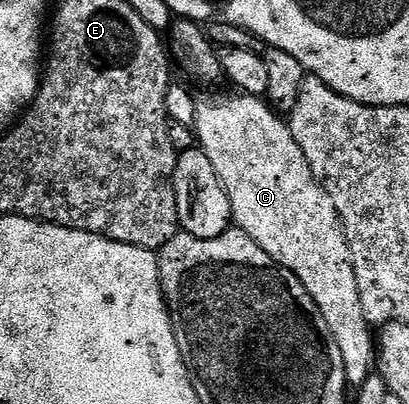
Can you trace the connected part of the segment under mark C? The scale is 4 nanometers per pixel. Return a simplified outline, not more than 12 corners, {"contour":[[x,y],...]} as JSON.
{"contour":[[242,94],[194,130],[231,219],[309,290],[364,384],[377,360],[333,198]]}

